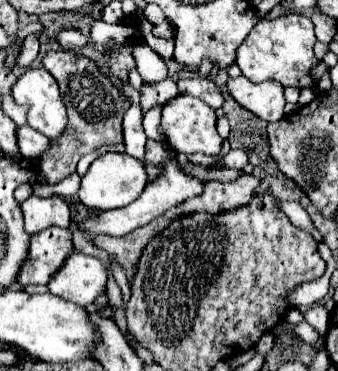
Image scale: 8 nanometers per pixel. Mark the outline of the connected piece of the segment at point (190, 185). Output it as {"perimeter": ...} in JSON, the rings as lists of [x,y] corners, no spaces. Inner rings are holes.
{"perimeter":[[[177,158],[165,160],[165,162],[161,162],[161,172],[159,172],[159,176],[145,186],[145,190],[141,192],[141,196],[139,196],[137,200],[133,200],[133,204],[129,204],[129,206],[125,206],[125,208],[117,208],[117,210],[107,210],[107,212],[99,214],[97,218],[81,220],[81,222],[79,222],[79,230],[89,230],[91,234],[125,236],[125,234],[129,234],[131,230],[153,222],[155,218],[159,218],[159,216],[163,216],[165,212],[173,210],[175,206],[183,204],[185,200],[199,196],[199,194],[203,192],[203,186],[205,186],[205,182],[203,182],[201,178],[195,178],[195,176],[185,174],[185,172],[181,170],[181,164],[177,162]]]}

